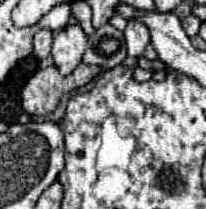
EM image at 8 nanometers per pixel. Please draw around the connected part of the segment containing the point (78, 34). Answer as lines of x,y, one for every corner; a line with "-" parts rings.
69,24
63,30
53,34
53,60
61,74
71,74
75,66
81,62
85,46
87,46
87,34
79,24

